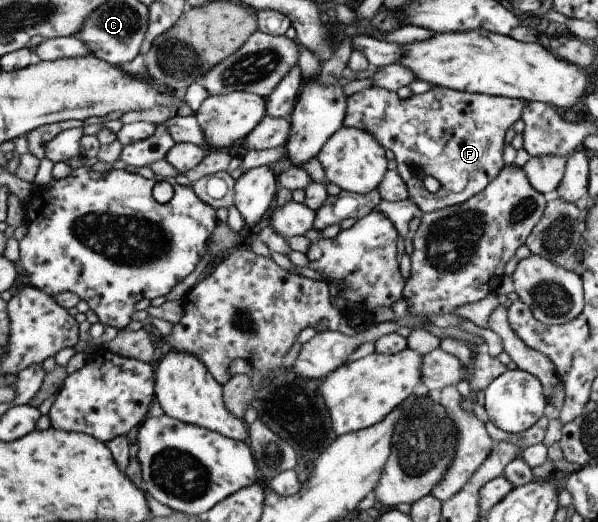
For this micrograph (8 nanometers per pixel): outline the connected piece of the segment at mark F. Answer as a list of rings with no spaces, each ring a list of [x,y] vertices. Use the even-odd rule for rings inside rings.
[[[431,86],[431,89],[425,93],[411,94],[403,99],[397,97],[395,92],[369,87],[346,97],[342,125],[370,133],[379,145],[393,153],[396,172],[403,180],[408,193],[407,199],[426,214],[467,201],[500,172],[505,165],[501,158],[504,147],[503,134],[520,118],[523,108],[528,103],[531,102],[487,94],[458,92],[441,86]],[[425,177],[433,177],[438,181],[439,188],[435,193],[425,190],[423,186]]]

